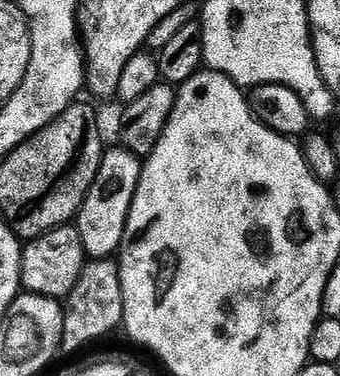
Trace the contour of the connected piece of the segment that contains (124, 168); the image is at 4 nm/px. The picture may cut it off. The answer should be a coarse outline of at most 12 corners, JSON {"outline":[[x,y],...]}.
{"outline":[[106,148],[75,218],[90,258],[112,258],[142,158]]}

